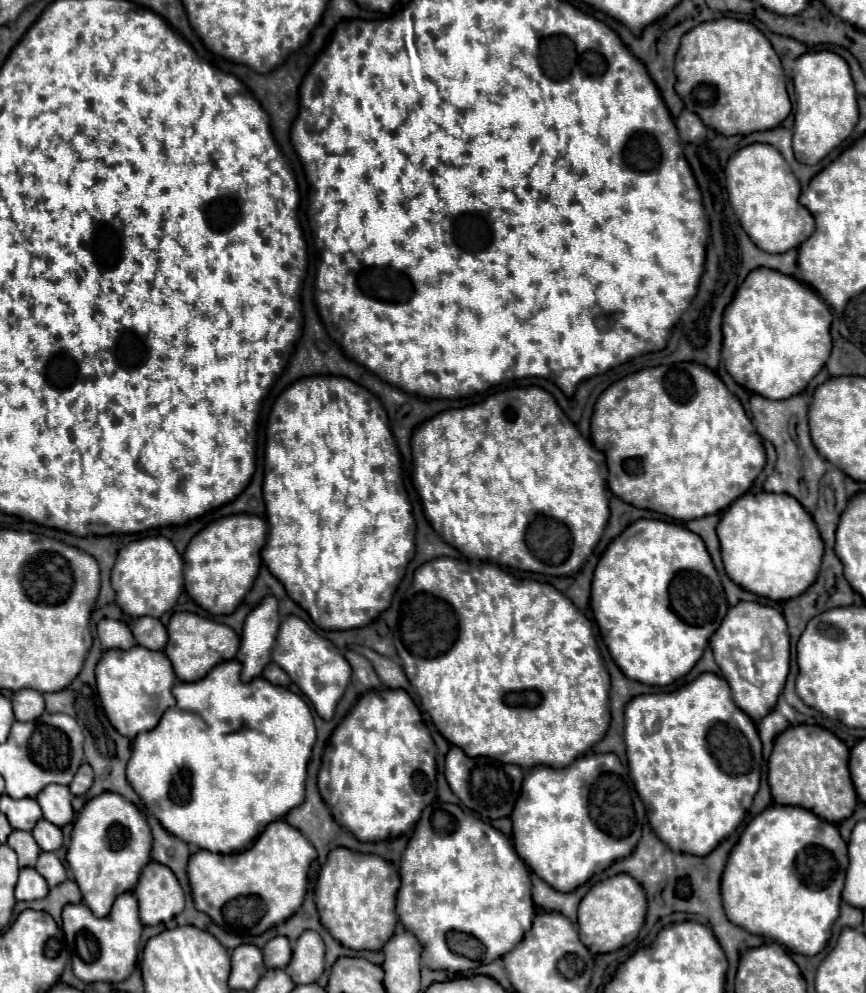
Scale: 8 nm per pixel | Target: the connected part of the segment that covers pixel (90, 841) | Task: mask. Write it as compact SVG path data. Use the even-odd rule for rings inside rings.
M104 791L82 807L74 823L66 861L76 877L74 881L82 891L84 903L88 903L96 917L108 915L112 899L136 885L142 867L150 861L150 849L152 835L146 817L122 795Z

